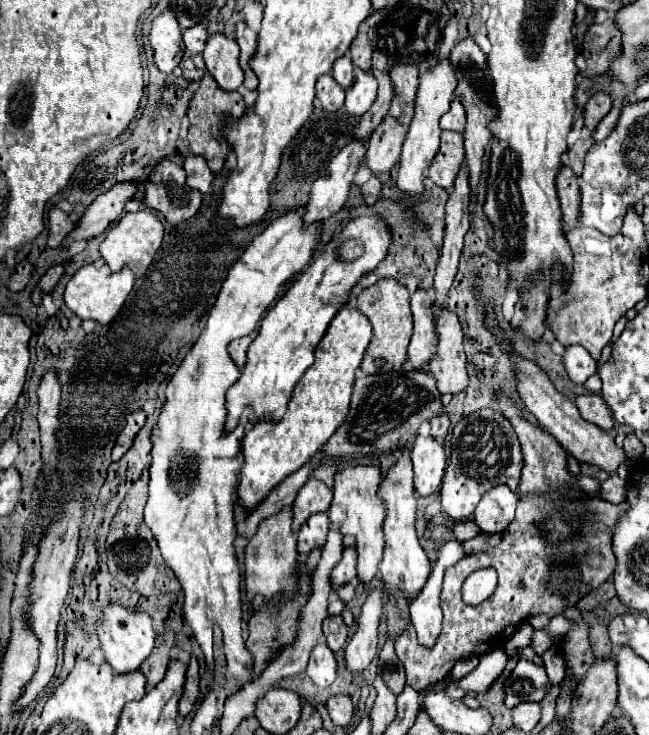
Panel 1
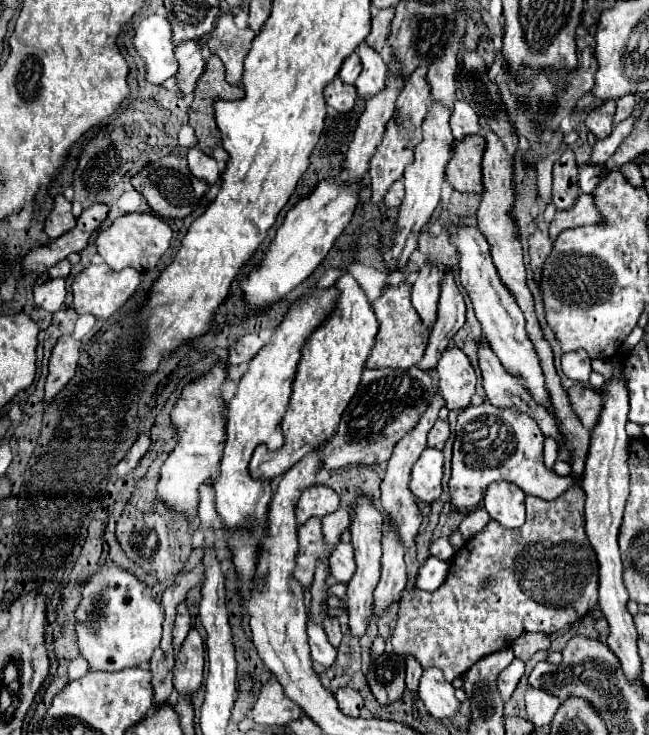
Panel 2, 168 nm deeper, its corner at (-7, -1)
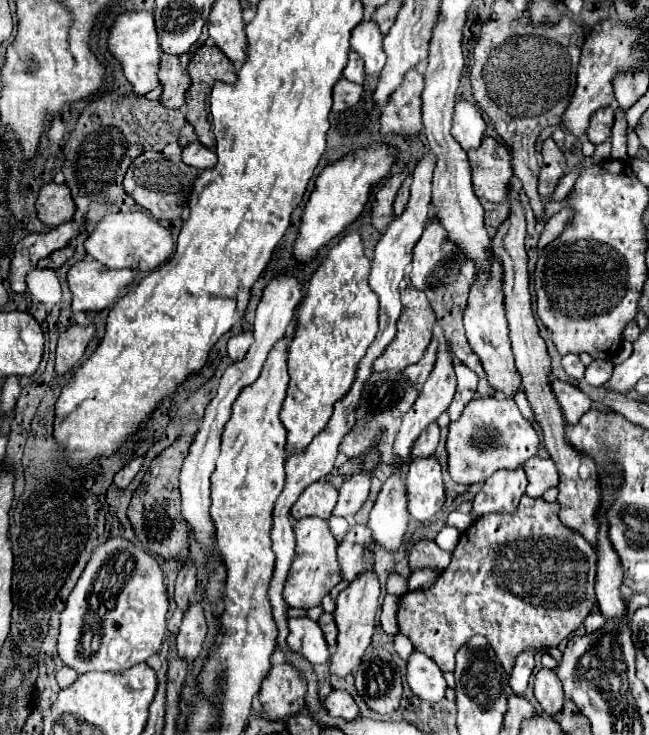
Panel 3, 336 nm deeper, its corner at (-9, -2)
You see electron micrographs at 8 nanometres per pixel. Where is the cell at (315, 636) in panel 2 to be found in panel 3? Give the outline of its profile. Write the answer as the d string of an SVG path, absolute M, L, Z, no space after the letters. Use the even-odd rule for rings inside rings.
M307 616L289 620L289 646L303 654L311 664L325 664L331 658L329 646L319 624Z

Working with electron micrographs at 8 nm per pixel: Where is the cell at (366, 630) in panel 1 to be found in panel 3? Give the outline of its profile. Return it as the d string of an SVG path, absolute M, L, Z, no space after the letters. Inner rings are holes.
M393 474L381 488L377 502L369 514L369 528L373 532L375 544L379 544L387 554L395 556L405 540L409 526L407 496L399 474Z

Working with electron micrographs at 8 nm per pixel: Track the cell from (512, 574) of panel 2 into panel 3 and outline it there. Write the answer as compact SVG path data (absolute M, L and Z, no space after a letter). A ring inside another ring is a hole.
M525 494L515 516L487 514L467 528L453 550L451 564L443 570L435 586L425 592L407 592L399 598L399 632L443 672L453 672L459 648L467 644L471 636L481 634L487 638L497 660L509 674L519 652L559 646L591 614L597 604L593 592L595 566L597 556L593 546L583 540L579 532L571 532L571 528L559 520L559 504Z

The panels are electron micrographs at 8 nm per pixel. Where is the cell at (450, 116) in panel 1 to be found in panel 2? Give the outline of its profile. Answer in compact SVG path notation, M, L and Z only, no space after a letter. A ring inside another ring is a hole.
M455 101L455 111L451 115L451 131L455 141L461 141L467 135L475 135L481 131L479 119L475 111L465 101Z

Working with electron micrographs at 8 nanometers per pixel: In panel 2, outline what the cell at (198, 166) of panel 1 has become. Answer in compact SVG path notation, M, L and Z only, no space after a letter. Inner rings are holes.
M191 147L189 153L187 153L187 161L189 161L189 169L199 179L205 179L207 183L215 183L219 179L219 165L217 165L217 161L213 157L205 155L201 149Z

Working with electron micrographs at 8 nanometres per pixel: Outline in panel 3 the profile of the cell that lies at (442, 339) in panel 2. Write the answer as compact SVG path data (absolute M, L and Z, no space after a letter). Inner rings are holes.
M433 338L431 344L429 344L429 348L425 350L425 356L423 356L417 364L409 366L407 370L403 370L403 374L405 374L413 384L417 384L417 386L423 386L423 384L425 384L425 380L427 380L431 368L435 366L435 352L437 352L437 346L439 346L439 340Z

